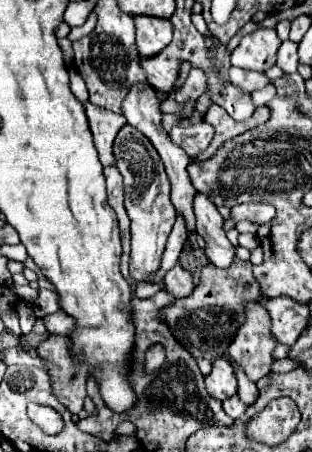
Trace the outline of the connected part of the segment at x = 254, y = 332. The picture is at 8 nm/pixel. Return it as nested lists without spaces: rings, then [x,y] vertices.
[[[248,303],[246,323],[236,333],[236,339],[228,347],[232,361],[244,369],[250,381],[258,381],[260,377],[270,373],[274,363],[272,351],[278,345],[272,335],[272,319],[268,311],[258,303]]]

